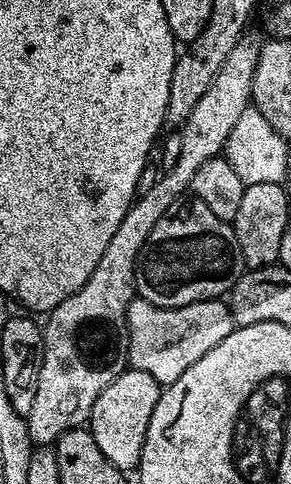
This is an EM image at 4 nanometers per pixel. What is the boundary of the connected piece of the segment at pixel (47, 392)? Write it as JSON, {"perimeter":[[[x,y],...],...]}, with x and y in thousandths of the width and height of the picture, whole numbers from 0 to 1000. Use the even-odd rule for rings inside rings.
{"perimeter":[[[863,66],[828,72],[749,143],[694,202],[612,269],[625,308],[598,347],[560,353],[550,370],[457,417],[419,446],[392,496],[351,521],[337,554],[309,562],[309,579],[213,628],[189,632],[148,667],[151,742],[144,769],[131,769],[131,812],[96,853],[103,909],[127,924],[175,924],[234,888],[285,882],[313,866],[323,826],[440,756],[440,632],[467,605],[467,541],[502,504],[529,463],[570,446],[584,428],[649,399],[667,355],[708,331],[770,318],[770,302],[808,279],[811,258],[856,233],[866,209],[866,167],[887,132],[897,89]]]}

